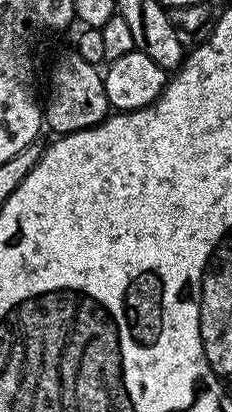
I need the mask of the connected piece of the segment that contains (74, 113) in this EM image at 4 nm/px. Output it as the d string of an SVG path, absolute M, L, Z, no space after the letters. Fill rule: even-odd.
M77 53L59 57L50 75L50 92L46 95L46 103L44 99L44 123L47 128L51 127L55 131L55 136L71 135L94 127L111 114L112 108L108 93L104 93L102 76L103 72L97 66L84 61Z

